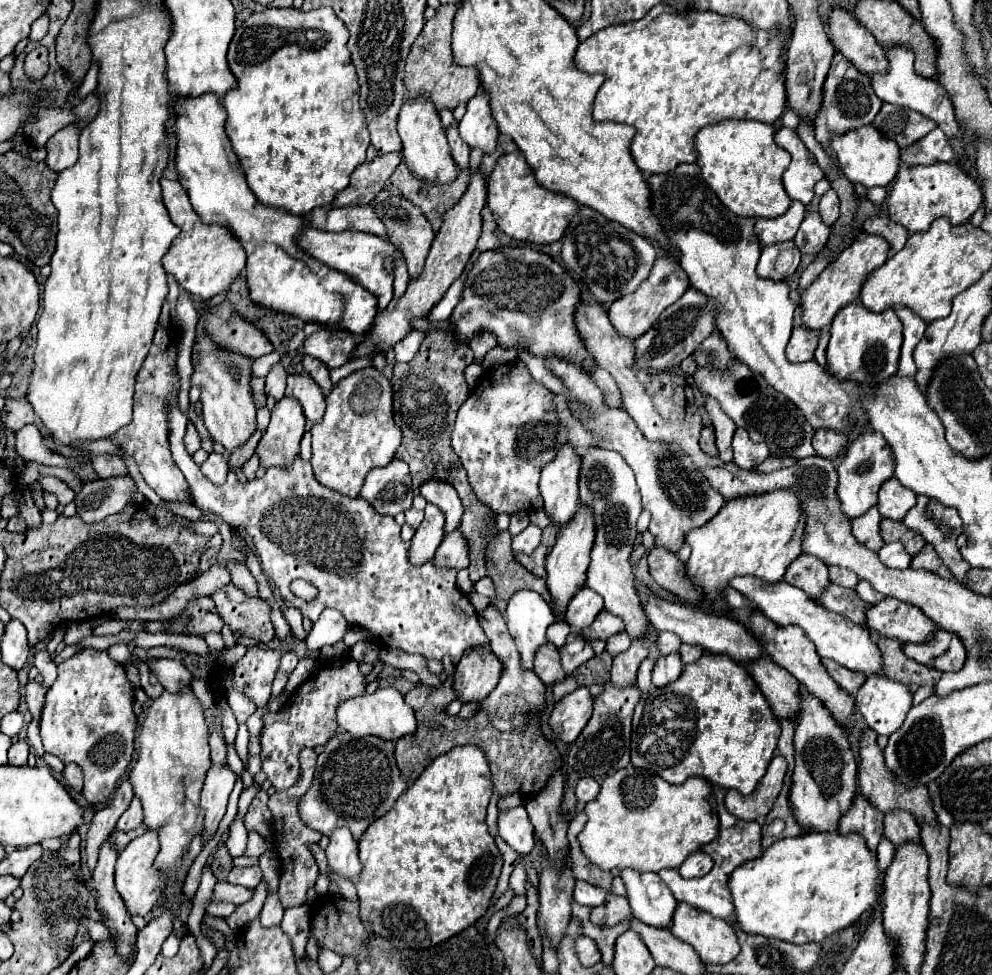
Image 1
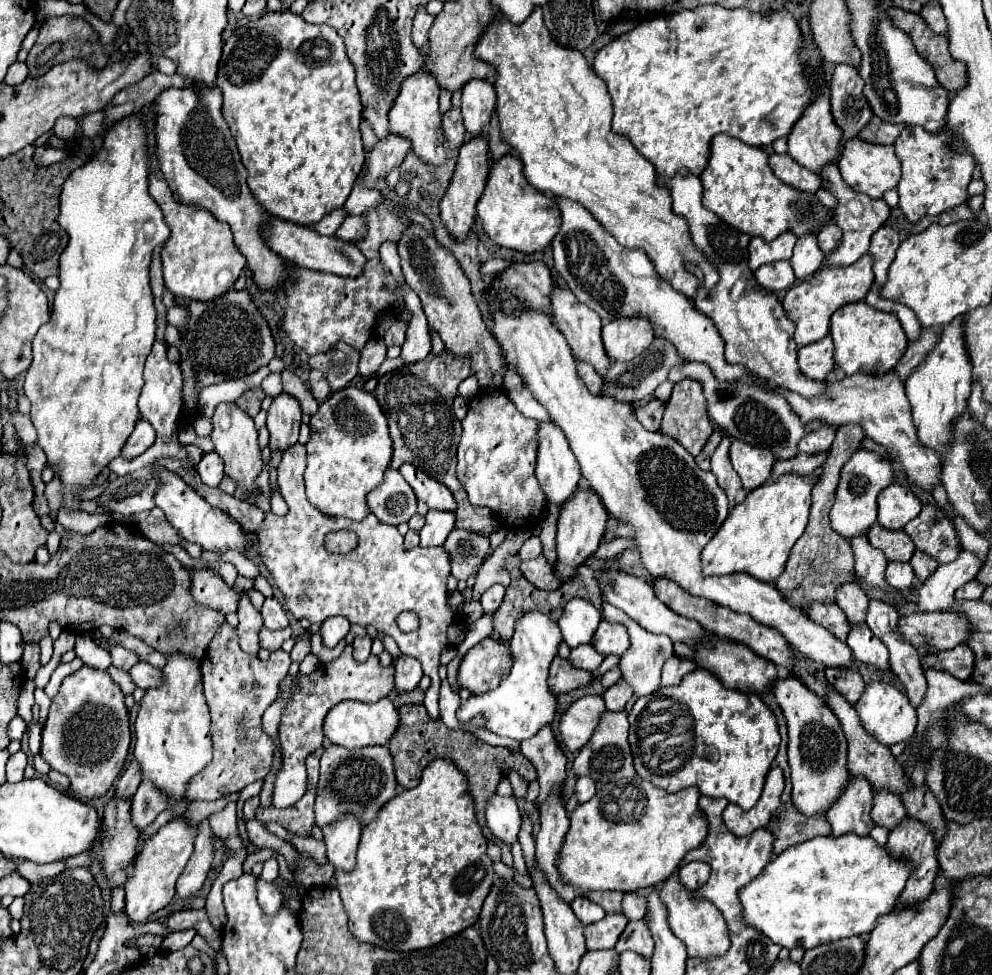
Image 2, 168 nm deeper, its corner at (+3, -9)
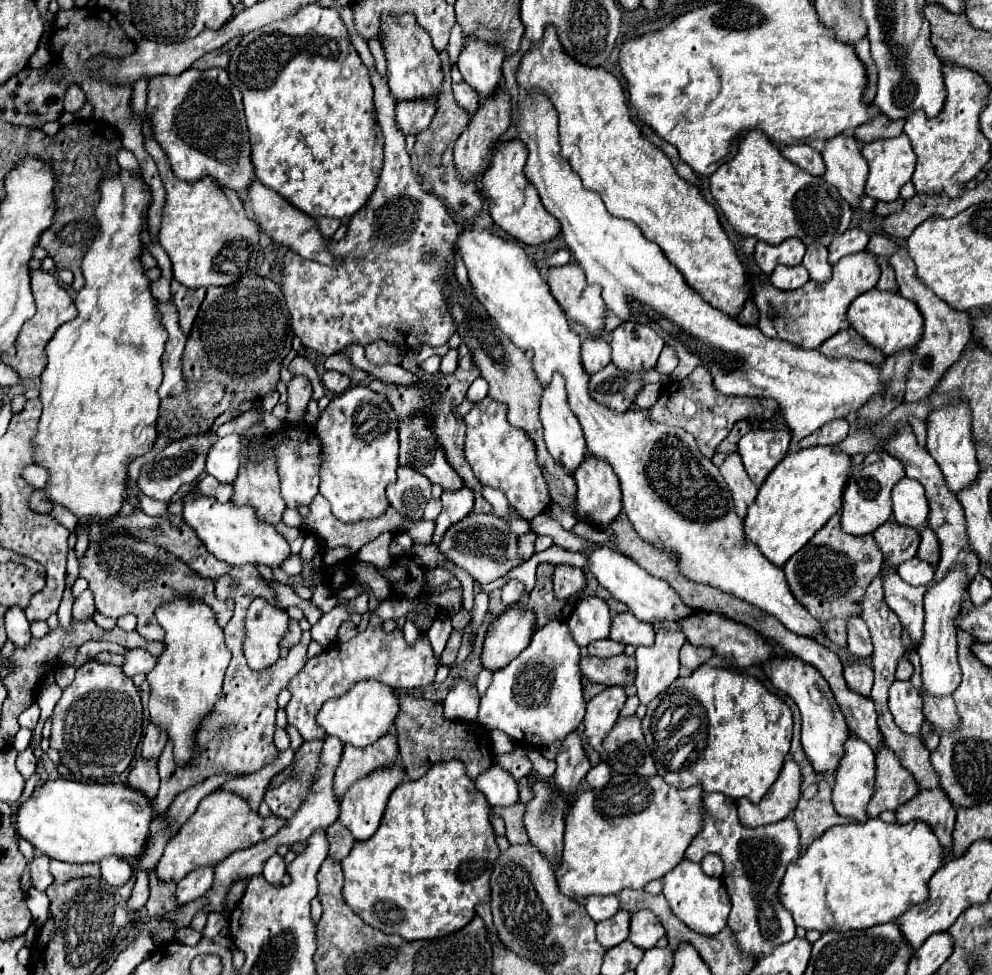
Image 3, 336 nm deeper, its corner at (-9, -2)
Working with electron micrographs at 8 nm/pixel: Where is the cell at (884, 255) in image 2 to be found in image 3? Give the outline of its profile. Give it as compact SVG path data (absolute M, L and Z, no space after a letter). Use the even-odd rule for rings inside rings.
M902 246L898 250L898 254L894 254L890 258L890 266L894 266L896 270L896 282L898 282L898 292L910 300L914 300L924 316L924 336L916 346L916 354L914 354L914 362L910 368L910 376L906 382L906 402L924 402L938 386L940 378L944 376L944 372L960 358L960 354L964 352L966 344L972 338L970 332L970 316L968 312L958 312L954 308L950 308L944 300L940 300L924 282L920 282L916 278L916 266L910 260L906 248Z

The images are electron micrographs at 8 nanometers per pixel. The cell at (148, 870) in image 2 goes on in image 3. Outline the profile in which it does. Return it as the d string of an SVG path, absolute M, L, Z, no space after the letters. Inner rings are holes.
M222 788L214 790L200 802L198 810L190 816L190 820L166 844L166 850L156 866L156 874L158 878L180 882L194 868L206 864L216 866L232 852L250 848L262 840L272 838L284 824L286 818L278 818L278 816L262 818L242 796L234 794L232 790L222 790Z

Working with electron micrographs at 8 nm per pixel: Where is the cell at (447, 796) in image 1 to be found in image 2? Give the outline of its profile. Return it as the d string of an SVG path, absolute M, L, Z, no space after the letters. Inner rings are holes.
M450 759L432 761L414 789L388 801L378 817L362 829L354 871L336 871L336 887L350 917L348 929L360 941L388 951L416 951L434 947L472 927L496 877L486 847L488 841L476 821L474 797L468 791L466 775Z

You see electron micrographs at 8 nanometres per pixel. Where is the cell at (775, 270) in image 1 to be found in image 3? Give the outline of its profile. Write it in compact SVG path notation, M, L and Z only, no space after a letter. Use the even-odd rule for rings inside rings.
M800 264L800 266L778 266L778 270L774 270L774 274L770 276L770 282L774 288L778 290L796 290L796 288L802 288L806 282L808 282L808 274L806 274L806 268Z

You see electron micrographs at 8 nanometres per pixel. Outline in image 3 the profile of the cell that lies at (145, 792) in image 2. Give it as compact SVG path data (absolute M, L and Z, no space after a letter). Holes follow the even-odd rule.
M245 564L241 566L232 566L228 574L220 576L214 583L215 594L219 598L234 598L236 608L234 608L234 616L232 620L224 626L224 634L226 634L226 646L232 652L232 660L230 666L226 670L224 676L224 686L222 686L222 696L216 700L214 710L210 712L210 716L206 716L198 730L196 730L196 760L188 766L180 766L176 764L174 756L172 756L172 742L166 744L164 752L158 758L158 770L160 770L160 792L156 796L156 808L158 812L166 812L168 806L172 804L172 800L186 788L194 786L200 782L200 778L210 778L222 772L234 772L234 774L252 774L260 768L264 768L266 764L270 764L278 750L272 742L274 736L274 726L276 726L276 698L280 694L282 688L286 688L290 684L290 680L304 668L306 660L308 660L308 645L312 641L310 631L304 631L298 646L292 646L290 654L286 658L278 658L272 666L256 672L246 664L246 658L242 654L242 638L244 638L244 618L246 618L246 610L250 606L250 602L256 596L262 596L268 602L276 604L276 592L274 588L270 588L258 568L254 564Z

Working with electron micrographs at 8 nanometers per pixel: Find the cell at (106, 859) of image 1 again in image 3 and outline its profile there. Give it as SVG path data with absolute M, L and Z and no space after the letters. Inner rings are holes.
M138 758L134 768L130 770L128 776L128 786L142 790L150 802L154 800L154 796L158 794L158 786L160 786L160 776L158 776L158 760L146 760L146 758Z

